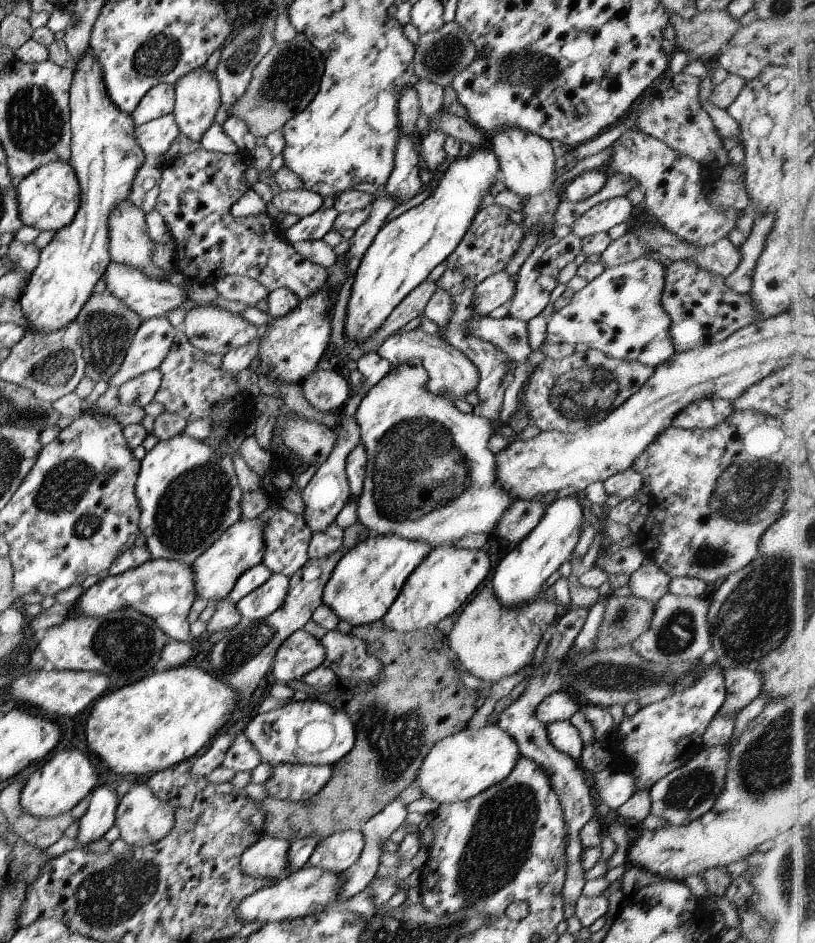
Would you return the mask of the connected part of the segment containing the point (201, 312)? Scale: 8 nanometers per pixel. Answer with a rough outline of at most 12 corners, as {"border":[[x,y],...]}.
{"border":[[213,304],[189,308],[193,348],[225,355],[249,347],[257,327]]}

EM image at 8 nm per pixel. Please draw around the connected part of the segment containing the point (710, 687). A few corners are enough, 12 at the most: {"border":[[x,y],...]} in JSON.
{"border":[[715,662],[615,727],[636,790],[685,764],[725,700]]}

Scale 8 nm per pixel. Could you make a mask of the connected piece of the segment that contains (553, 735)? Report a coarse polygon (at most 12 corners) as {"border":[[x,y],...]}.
{"border":[[570,720],[551,722],[545,732],[551,746],[579,767],[584,746]]}

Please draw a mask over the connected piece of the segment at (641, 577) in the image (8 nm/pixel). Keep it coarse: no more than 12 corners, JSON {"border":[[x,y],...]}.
{"border":[[654,563],[631,575],[632,596],[656,603],[670,577]]}

